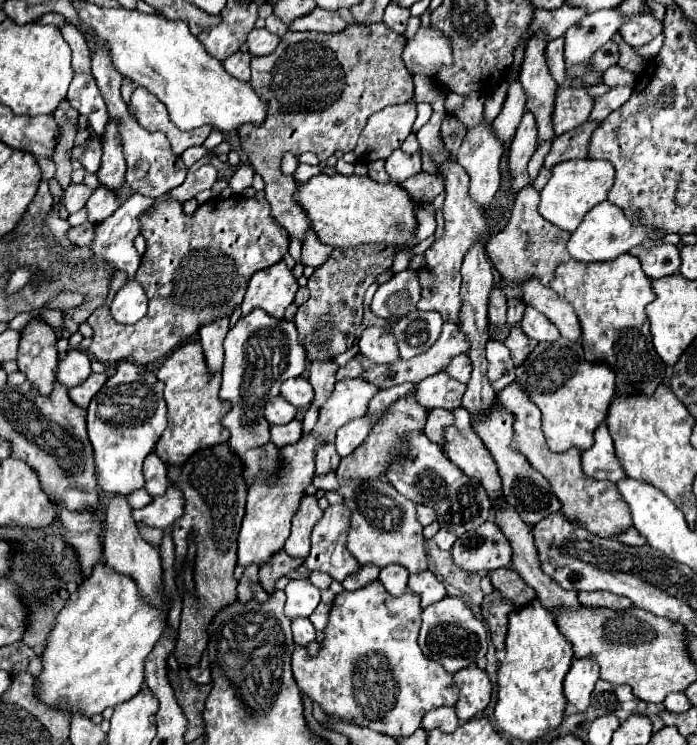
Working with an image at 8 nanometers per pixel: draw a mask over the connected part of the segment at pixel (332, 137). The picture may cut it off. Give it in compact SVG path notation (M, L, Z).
M378 22L378 24L368 24L368 26L356 26L356 24L352 24L352 26L348 26L344 32L340 32L340 34L322 34L322 32L292 32L292 30L288 30L282 38L280 38L280 44L278 44L278 48L276 48L276 52L272 52L272 54L268 54L268 56L254 56L252 58L252 80L250 80L250 84L252 84L252 88L258 92L258 96L262 96L266 102L268 102L268 114L266 114L266 120L260 124L260 126L256 126L256 124L242 124L242 128L238 128L238 136L240 136L240 144L242 144L242 150L248 154L248 158L250 158L250 164L256 168L256 172L264 178L264 182L266 182L266 188L264 188L264 192L266 192L266 200L270 202L270 206L272 206L272 216L278 220L278 224L282 224L286 230L288 230L288 234L292 236L292 238L296 238L296 240L304 240L304 234L310 230L310 220L308 220L308 216L306 216L306 212L302 210L302 206L296 202L296 189L297 185L292 176L284 176L282 172L280 172L280 162L282 162L282 156L286 154L286 152L292 152L294 156L300 156L300 154L304 154L304 152L314 152L316 156L318 156L318 160L320 162L326 162L330 156L334 156L336 152L350 152L350 150L354 150L356 148L356 140L358 140L358 136L360 136L360 132L362 132L362 128L366 126L366 120L374 114L374 112L378 112L378 110L382 110L382 108L386 108L386 106L392 106L392 104L402 104L402 102L408 102L412 96L414 96L414 84L412 84L412 74L404 68L404 64L402 64L402 60L400 60L400 52L402 52L402 48L404 48L404 44L406 44L406 38L402 36L402 34L398 34L398 32L392 32L390 28L386 28L386 24L384 22Z

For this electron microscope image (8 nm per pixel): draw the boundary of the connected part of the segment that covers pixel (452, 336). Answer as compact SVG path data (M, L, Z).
M444 322L442 326L442 334L440 338L434 342L434 346L430 350L426 350L424 354L420 356L414 356L410 360L396 360L394 364L374 364L372 360L366 360L360 352L356 354L360 360L362 360L362 378L366 378L366 382L378 386L378 388L392 388L396 384L404 384L404 382L412 382L412 384L418 384L422 382L424 378L436 374L436 372L442 372L446 368L446 364L450 364L450 360L458 354L468 354L470 350L470 342L466 340L466 336L460 332L460 328L454 324L454 322Z

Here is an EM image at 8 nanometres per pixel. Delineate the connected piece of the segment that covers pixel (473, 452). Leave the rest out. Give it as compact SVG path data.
M460 406L454 410L454 424L446 428L444 432L446 444L442 446L444 454L462 470L466 476L476 476L480 484L486 488L490 500L496 500L502 492L498 468L488 452L488 448L482 444L480 436L476 436L470 414Z

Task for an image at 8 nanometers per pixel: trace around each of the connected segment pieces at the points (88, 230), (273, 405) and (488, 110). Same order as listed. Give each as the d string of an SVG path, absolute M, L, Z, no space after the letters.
M86 222L86 224L82 224L82 226L70 228L68 238L72 240L72 244L78 244L78 246L90 246L92 240L94 240L94 226L92 226L90 222Z
M282 396L268 400L264 406L264 418L270 424L286 424L286 422L294 420L294 416L296 416L296 408L290 406Z
M502 82L492 94L488 94L486 104L484 104L484 116L486 120L494 120L494 116L498 116L498 112L502 110L502 104L506 100L506 82Z

